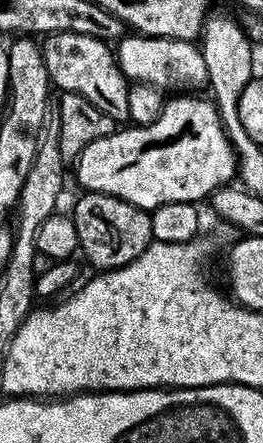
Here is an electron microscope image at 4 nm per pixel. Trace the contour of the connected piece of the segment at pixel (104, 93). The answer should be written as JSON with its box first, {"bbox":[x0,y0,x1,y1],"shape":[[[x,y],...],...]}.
{"bbox":[43,33,130,123],"shape":[[[58,33],[43,42],[44,58],[48,75],[53,86],[65,93],[80,93],[98,111],[110,115],[117,123],[128,121],[130,99],[128,98],[129,80],[120,69],[113,46],[107,41],[100,41],[90,35],[77,33]]]}

